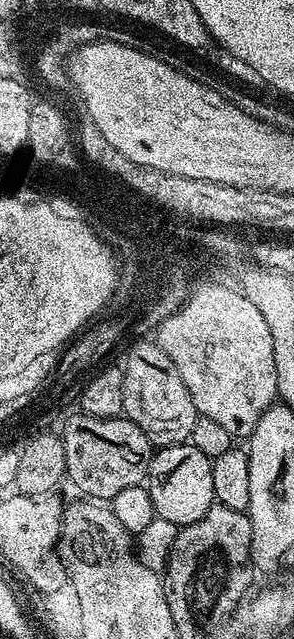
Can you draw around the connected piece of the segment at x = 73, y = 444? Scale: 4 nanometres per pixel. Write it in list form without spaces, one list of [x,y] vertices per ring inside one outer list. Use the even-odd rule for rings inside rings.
[[[75,411],[75,416],[70,416],[62,424],[60,435],[62,445],[64,446],[64,462],[66,463],[65,479],[71,480],[79,488],[83,497],[89,498],[94,502],[109,502],[114,499],[120,490],[128,486],[136,486],[143,483],[146,477],[150,475],[150,459],[153,458],[156,451],[155,445],[136,426],[131,420],[122,416],[113,416],[112,418],[96,418],[87,416],[85,412]]]

